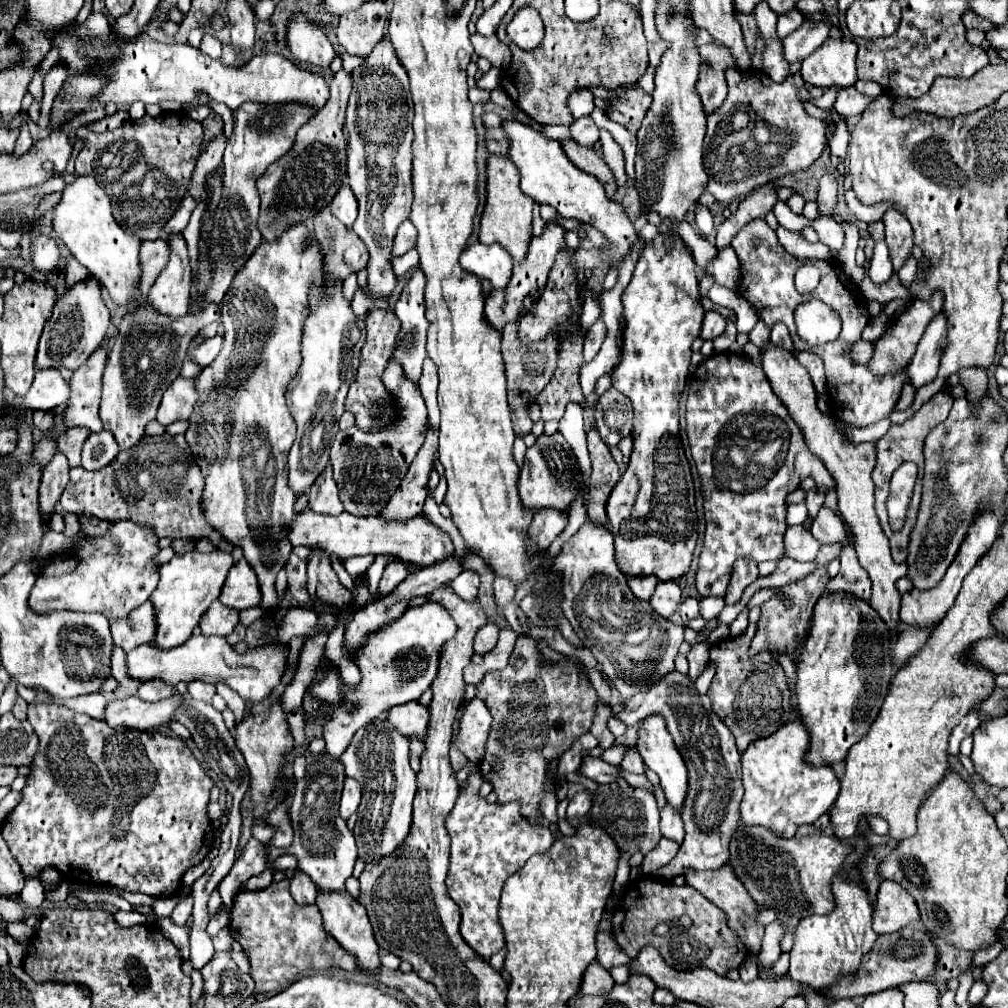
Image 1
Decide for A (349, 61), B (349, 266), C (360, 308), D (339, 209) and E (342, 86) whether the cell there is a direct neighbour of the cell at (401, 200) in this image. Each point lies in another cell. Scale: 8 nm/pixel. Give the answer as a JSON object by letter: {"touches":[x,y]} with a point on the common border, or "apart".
{"A":{"touches":[359,66]},"B":{"touches":[364,245]},"C":{"touches":[368,296]},"D":{"touches":[357,203]},"E":{"touches":[345,128]}}

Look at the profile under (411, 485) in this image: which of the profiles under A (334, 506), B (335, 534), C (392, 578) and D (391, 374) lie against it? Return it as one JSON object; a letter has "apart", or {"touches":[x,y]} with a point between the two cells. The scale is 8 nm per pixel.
{"A":"apart","B":{"touches":[397,520]},"C":"apart","D":{"touches":[406,472]}}

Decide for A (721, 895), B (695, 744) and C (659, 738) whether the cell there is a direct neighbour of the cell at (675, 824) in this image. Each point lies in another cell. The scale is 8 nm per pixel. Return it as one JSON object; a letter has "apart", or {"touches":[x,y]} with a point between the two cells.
{"A":"apart","B":{"touches":[683,826]},"C":{"touches":[673,808]}}

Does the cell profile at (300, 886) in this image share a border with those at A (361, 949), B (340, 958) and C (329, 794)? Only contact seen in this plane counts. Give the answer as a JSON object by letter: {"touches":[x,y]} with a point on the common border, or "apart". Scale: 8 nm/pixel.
{"A":{"touches":[316,895]},"B":{"touches":[294,898]},"C":{"touches":[308,876]}}

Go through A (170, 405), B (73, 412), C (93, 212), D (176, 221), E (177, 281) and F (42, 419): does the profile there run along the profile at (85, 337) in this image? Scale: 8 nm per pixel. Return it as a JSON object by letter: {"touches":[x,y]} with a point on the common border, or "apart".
{"A":"apart","B":{"touches":[93,352]},"C":{"touches":[96,278]},"D":"apart","E":"apart","F":"apart"}

